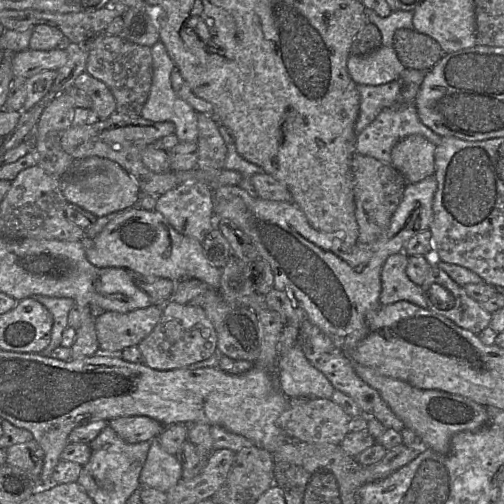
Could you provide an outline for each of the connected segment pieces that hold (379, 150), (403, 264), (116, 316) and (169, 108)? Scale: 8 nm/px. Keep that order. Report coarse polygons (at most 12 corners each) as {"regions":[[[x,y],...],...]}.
{"regions":[[[414,105],[383,109],[356,137],[356,152],[391,165],[402,139],[442,137]],[[408,255],[389,256],[381,269],[381,306],[427,302],[406,274]],[[162,307],[99,312],[100,351],[137,346],[155,328]],[[165,45],[151,47],[152,85],[140,116],[196,142],[198,114],[172,89]]]}

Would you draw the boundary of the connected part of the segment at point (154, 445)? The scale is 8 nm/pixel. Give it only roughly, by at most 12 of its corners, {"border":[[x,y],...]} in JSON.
{"border":[[151,440],[140,485],[167,492],[181,480],[174,455]]}

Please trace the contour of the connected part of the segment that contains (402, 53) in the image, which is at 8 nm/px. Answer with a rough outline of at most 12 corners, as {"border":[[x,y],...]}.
{"border":[[397,30],[391,47],[405,68],[423,72],[445,55],[434,39]]}

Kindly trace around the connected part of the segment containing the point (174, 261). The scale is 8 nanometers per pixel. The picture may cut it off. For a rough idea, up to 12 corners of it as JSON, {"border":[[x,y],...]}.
{"border":[[156,210],[117,213],[88,261],[216,290],[222,269],[202,242]]}

